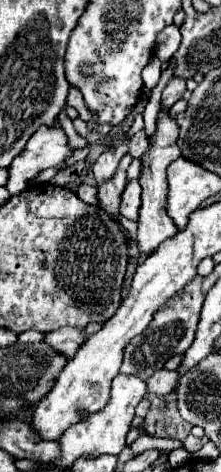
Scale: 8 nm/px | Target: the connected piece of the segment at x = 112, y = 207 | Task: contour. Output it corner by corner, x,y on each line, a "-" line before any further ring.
126,154
126,156
120,160
120,164
118,164
118,168
116,168
116,172
114,172
114,178
110,178
110,182
102,182
102,184
98,186
100,206
102,206
110,216
114,216
114,218
116,218
116,214
118,214
120,196
122,196
124,186
126,186
126,182
128,182
128,180
126,180
126,170
128,170
128,166
130,166
130,160
132,160
132,156

